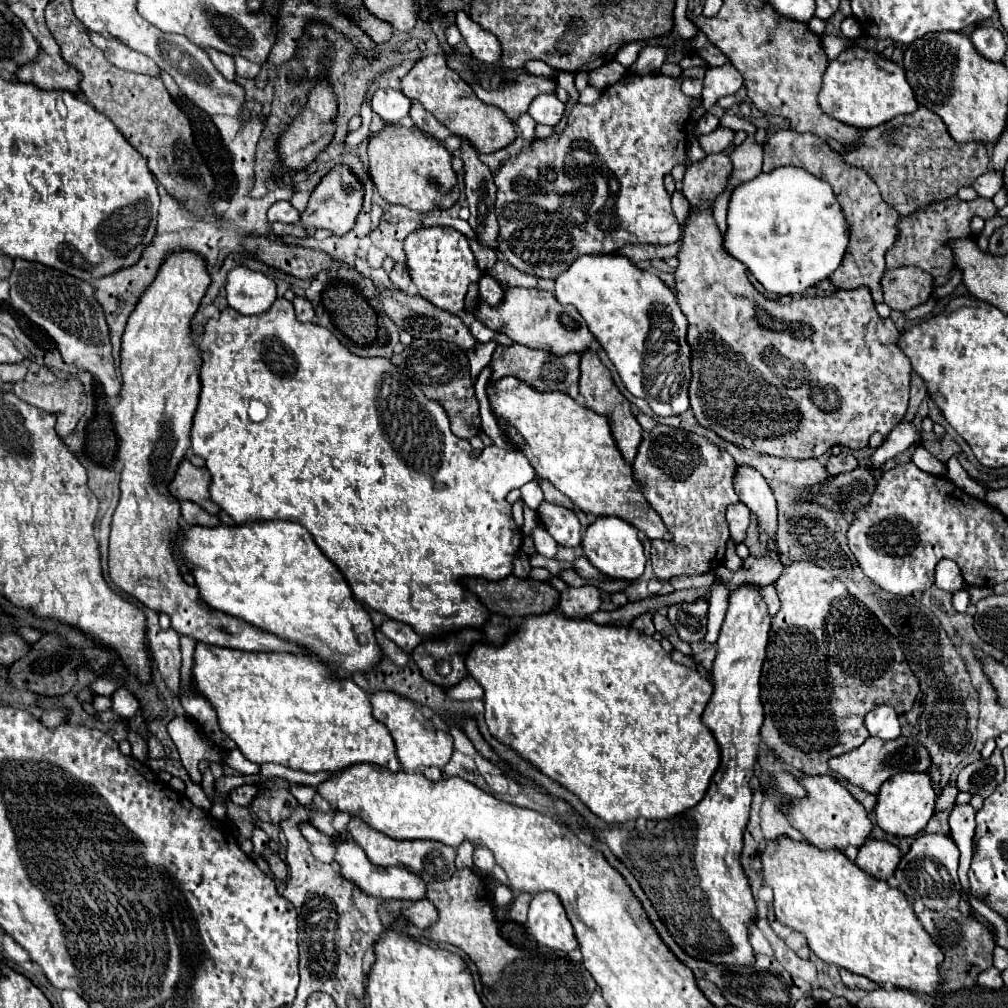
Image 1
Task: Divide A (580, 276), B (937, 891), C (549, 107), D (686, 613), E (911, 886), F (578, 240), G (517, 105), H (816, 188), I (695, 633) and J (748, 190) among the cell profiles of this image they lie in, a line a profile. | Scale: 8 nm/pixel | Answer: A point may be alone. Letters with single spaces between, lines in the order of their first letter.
A
B E
C
D I
F
G
H J

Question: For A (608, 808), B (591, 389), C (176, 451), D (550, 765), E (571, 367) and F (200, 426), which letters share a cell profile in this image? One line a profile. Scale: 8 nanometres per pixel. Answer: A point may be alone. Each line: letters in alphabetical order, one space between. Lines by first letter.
A D
B
C
E
F

